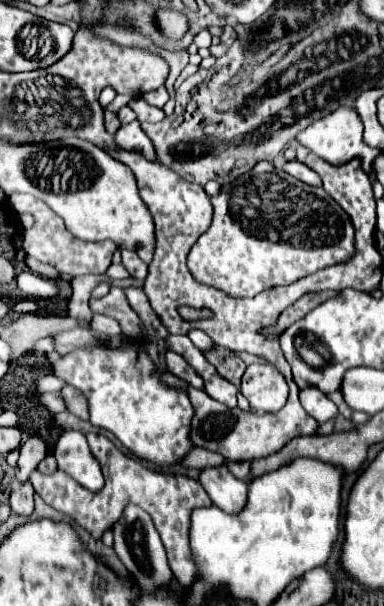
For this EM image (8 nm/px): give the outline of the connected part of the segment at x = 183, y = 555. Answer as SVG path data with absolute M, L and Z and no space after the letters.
M89 432L87 440L91 444L91 452L95 454L95 458L99 460L99 464L103 468L105 488L101 492L87 492L71 476L67 476L61 470L57 470L55 474L49 474L49 476L35 470L29 478L35 492L51 508L55 508L57 512L69 516L75 524L79 524L83 530L87 530L95 540L101 540L103 532L113 528L113 524L121 518L123 508L127 504L141 506L153 518L153 524L155 524L157 532L161 534L161 540L163 540L165 550L167 550L169 566L173 570L173 576L175 576L177 584L179 586L189 586L189 584L199 582L201 574L199 574L199 568L193 560L191 546L189 546L191 512L195 508L211 506L211 498L207 496L207 492L203 490L199 480L193 480L193 478L183 476L183 474L177 476L177 474L165 474L165 472L151 470L151 468L143 466L139 460L129 458L127 454L123 454L109 438L105 438L101 434Z

